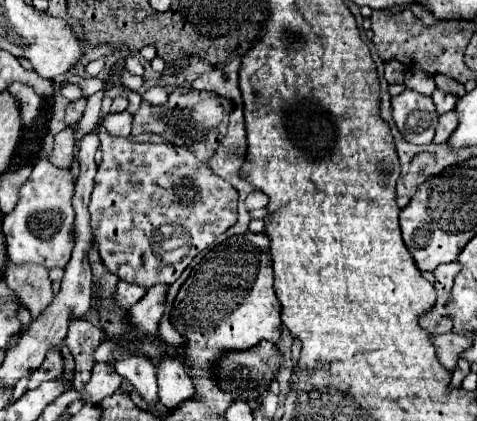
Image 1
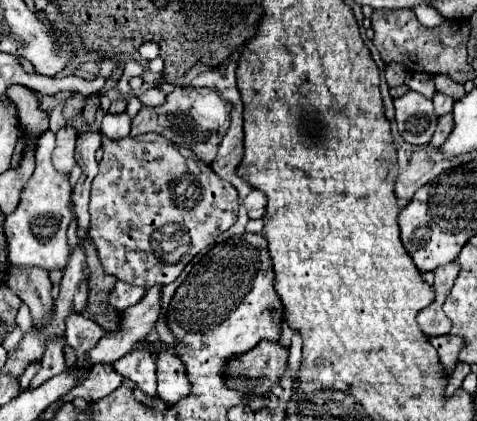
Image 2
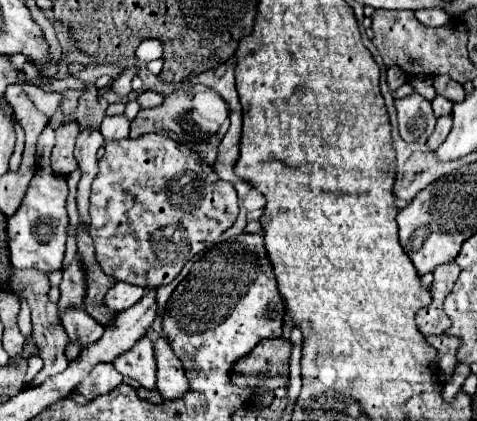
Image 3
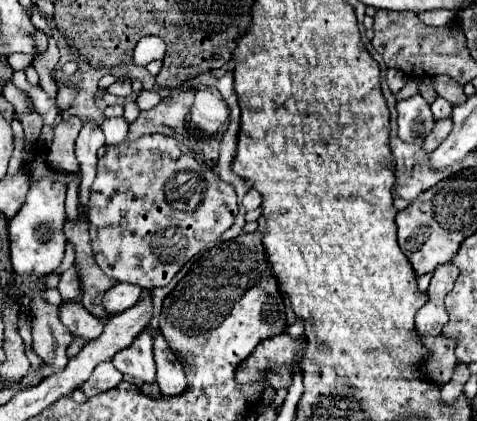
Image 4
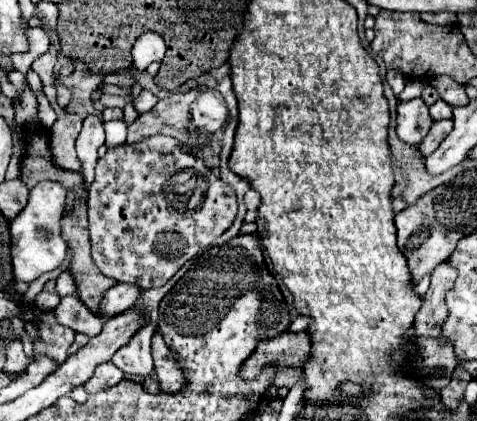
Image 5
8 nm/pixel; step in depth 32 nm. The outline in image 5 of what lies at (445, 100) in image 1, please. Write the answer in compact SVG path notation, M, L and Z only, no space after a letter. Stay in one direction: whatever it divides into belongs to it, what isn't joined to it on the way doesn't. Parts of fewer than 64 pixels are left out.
M438 100L436 104L430 106L430 116L434 122L444 120L444 118L452 118L452 106L448 106L444 100Z

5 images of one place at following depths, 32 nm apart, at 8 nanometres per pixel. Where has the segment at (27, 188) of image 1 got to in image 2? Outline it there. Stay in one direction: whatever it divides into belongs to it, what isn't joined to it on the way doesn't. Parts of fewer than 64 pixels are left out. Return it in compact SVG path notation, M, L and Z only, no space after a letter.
M46 130L38 138L36 146L36 170L32 178L28 180L20 206L6 216L4 232L8 238L8 260L18 266L38 266L44 268L46 272L50 270L62 270L68 262L68 238L66 230L72 220L70 216L70 184L68 184L68 174L56 172L52 162L50 162L50 150L54 148L54 134Z

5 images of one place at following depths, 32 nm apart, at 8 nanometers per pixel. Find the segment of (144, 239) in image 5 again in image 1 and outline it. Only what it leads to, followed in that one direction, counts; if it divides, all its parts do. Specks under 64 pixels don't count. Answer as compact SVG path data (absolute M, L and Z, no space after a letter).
M98 126L98 136L100 136L100 150L104 152L104 158L98 166L98 174L94 180L94 190L92 190L92 198L90 198L90 214L92 214L92 234L94 234L94 244L100 252L102 264L108 268L108 272L116 274L120 280L124 282L132 282L132 284L140 284L144 288L150 288L154 284L172 284L182 272L184 268L192 262L192 258L196 254L200 254L204 248L208 248L222 232L226 232L230 226L234 226L236 222L236 202L238 202L238 192L234 190L234 186L226 180L222 180L220 176L216 176L210 166L206 162L200 162L194 154L190 156L180 156L176 146L172 146L170 142L166 142L162 136L156 134L140 134L140 136L128 136L128 138L114 138L110 136L102 126Z

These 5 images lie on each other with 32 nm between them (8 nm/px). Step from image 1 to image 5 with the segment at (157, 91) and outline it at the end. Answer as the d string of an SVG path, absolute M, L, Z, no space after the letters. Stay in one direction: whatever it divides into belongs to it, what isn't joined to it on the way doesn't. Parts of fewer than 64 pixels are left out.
M142 90L142 92L140 92L140 96L138 96L138 98L136 98L136 102L134 102L134 108L138 110L138 114L144 114L144 112L152 110L152 108L156 106L156 102L158 102L158 98L156 98L152 92Z

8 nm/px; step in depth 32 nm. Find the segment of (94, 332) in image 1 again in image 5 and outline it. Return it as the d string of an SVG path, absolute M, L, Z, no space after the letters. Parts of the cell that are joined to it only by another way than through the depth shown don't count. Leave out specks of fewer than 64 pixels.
M62 296L54 312L58 324L64 324L74 332L84 332L88 336L96 336L104 326L104 320L98 314L88 312L88 308L84 308L84 302L78 296Z

